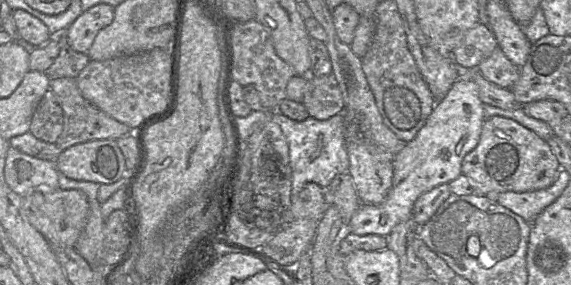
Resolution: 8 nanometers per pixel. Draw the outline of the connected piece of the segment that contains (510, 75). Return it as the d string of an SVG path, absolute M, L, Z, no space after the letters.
M499 47L480 63L477 70L485 79L505 89L511 89L521 73L521 68L512 63Z

